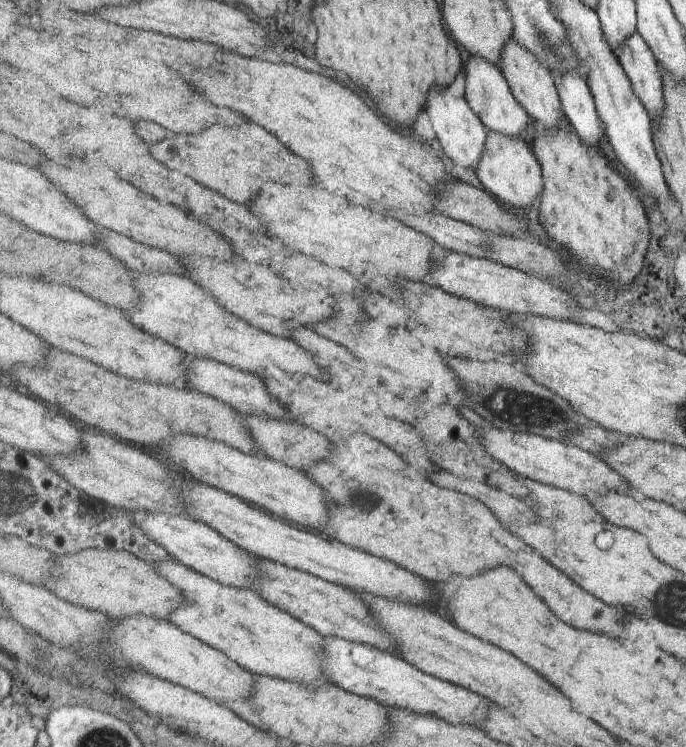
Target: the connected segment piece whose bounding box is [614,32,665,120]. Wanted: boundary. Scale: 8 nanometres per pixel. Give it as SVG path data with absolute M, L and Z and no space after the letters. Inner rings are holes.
M635 32L614 52L623 65L625 72L631 78L637 96L641 98L641 102L648 109L649 116L652 120L661 118L663 108L665 108L664 80L662 79L660 64L650 46L645 42L644 36L641 36L639 32Z

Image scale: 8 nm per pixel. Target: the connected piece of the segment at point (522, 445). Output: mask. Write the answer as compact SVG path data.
M499 427L483 429L481 432L483 444L495 460L534 481L568 490L591 501L609 492L631 493L632 485L625 476L621 476L621 472L617 472L601 457L579 446L527 432L509 432Z

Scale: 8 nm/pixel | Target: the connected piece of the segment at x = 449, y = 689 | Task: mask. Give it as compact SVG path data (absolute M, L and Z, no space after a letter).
M336 636L325 637L325 674L333 684L346 691L361 695L393 708L403 708L417 714L432 714L459 726L480 727L481 720L487 720L489 700L481 694L467 690L447 680L441 680L421 672L420 668L405 660L399 654L385 652L380 648L362 642L345 640Z

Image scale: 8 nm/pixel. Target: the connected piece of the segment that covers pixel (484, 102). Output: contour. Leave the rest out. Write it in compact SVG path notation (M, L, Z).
M471 56L465 75L465 96L489 131L501 132L505 136L529 136L532 131L529 123L530 114L513 94L501 65L491 64L481 56Z

